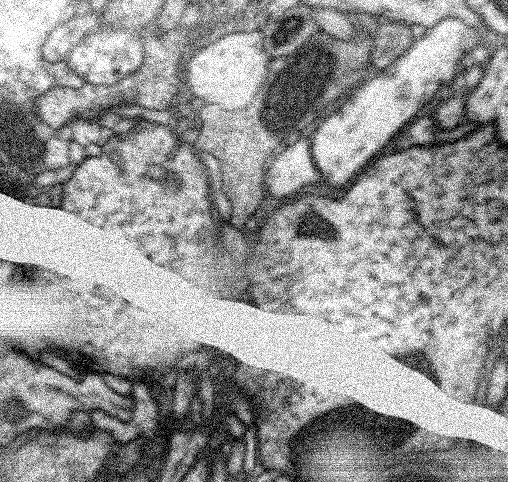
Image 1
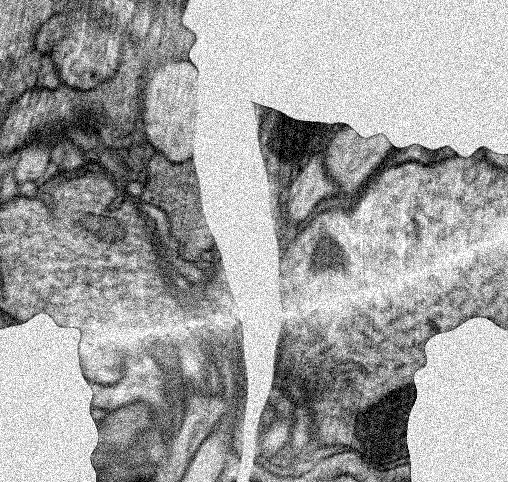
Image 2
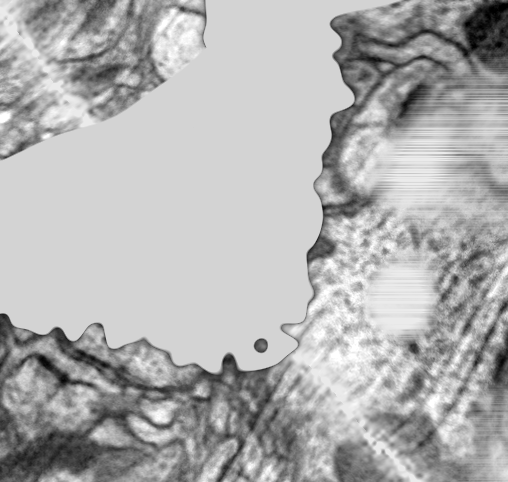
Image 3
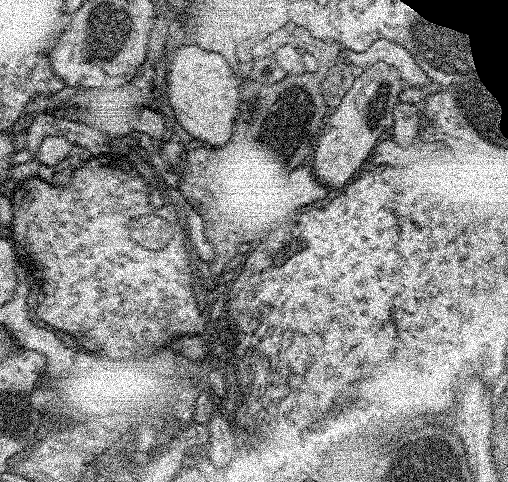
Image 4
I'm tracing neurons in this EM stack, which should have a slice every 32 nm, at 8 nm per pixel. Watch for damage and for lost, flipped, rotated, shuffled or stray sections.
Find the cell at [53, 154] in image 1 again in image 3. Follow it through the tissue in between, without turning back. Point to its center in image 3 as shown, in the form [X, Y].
[8, 147]

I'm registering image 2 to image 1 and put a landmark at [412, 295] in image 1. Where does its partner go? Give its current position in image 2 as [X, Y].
[423, 326]

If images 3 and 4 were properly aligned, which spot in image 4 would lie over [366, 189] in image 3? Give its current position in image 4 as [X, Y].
[337, 183]

